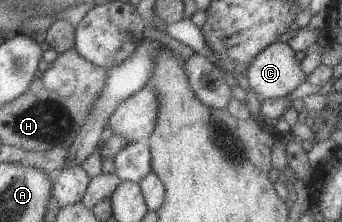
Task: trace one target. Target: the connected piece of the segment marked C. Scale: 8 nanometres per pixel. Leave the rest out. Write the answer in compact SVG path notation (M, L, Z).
M276 41L266 46L251 60L245 77L251 91L263 98L283 98L306 80L294 50Z

